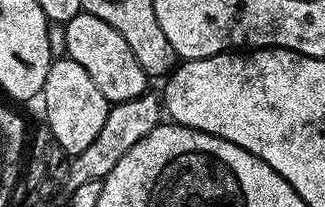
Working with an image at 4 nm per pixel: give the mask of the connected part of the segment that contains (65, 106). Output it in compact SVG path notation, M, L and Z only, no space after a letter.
M65 55L54 60L47 71L47 79L43 90L45 97L45 121L53 132L52 140L70 158L78 157L81 152L103 131L103 123L107 123L107 115L111 102L105 98L103 91L95 87L95 82L79 63L75 63Z

